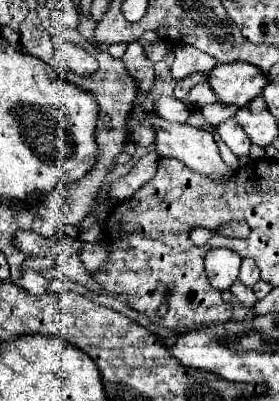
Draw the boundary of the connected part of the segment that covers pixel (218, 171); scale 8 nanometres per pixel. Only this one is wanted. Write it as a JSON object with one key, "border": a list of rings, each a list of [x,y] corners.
{"border":[[[135,111],[135,115],[139,115],[139,119],[149,119],[153,123],[153,127],[157,129],[157,141],[155,141],[155,149],[161,157],[175,157],[181,159],[183,163],[187,163],[195,173],[201,173],[205,177],[209,177],[211,181],[227,181],[233,179],[235,171],[221,159],[217,143],[213,139],[211,131],[203,131],[185,123],[171,123],[165,119],[155,117],[153,113],[143,113],[143,111]]]}

